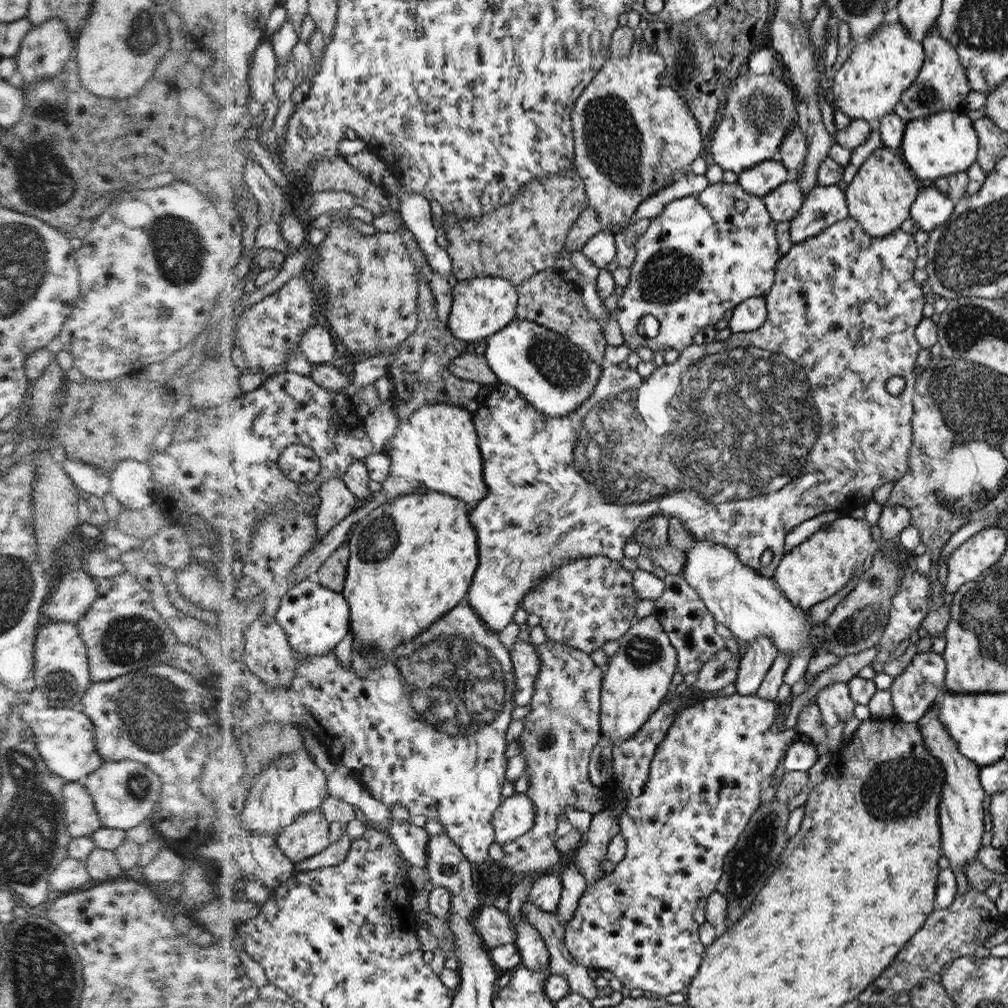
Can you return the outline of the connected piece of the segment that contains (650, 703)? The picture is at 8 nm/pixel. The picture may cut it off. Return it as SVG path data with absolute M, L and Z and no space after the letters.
M652 614L636 619L629 632L619 638L619 649L603 668L600 730L614 745L634 737L649 719L661 709L662 698L670 688L676 668L676 647L670 642L660 619Z

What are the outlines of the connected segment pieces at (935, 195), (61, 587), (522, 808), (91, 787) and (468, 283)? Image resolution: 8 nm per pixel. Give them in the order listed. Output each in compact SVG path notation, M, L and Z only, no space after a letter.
M926 187L912 208L912 220L918 230L933 232L945 225L956 209L954 199L942 194L937 187Z
M83 567L58 581L56 590L50 592L42 610L49 621L77 623L97 599L97 594L97 583Z
M514 793L501 802L501 807L493 818L497 831L497 843L513 844L537 824L537 806L532 797L524 793Z
M132 760L106 761L83 781L94 801L102 827L125 832L149 819L161 793L160 777L153 770Z
M492 276L474 277L459 281L455 287L455 305L449 320L451 334L463 342L477 345L493 337L517 318L520 295L510 279Z

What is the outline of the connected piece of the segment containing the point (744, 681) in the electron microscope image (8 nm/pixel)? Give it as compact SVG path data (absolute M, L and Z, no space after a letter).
M759 636L747 646L747 651L739 660L738 676L733 683L736 693L755 695L776 657L777 648L767 636Z

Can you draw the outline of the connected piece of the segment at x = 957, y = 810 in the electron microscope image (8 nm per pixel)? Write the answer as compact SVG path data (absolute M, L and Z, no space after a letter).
M938 699L928 710L925 716L917 723L920 726L921 734L925 735L925 742L934 757L941 762L944 770L944 788L941 790L941 830L942 845L946 858L951 866L963 870L969 860L976 859L980 842L984 836L984 798L986 791L980 779L980 766L973 760L966 758L958 751L957 743L954 742L949 730L941 722L938 714Z

